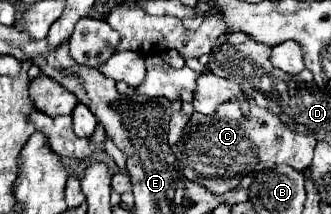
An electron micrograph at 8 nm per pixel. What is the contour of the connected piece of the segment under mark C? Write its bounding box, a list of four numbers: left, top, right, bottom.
[173,103,315,193]

